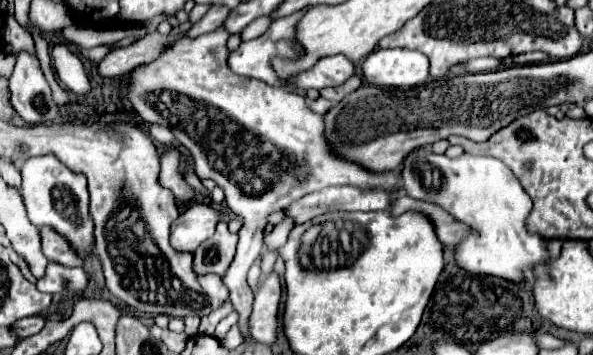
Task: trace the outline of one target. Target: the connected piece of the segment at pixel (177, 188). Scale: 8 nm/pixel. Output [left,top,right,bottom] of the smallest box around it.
[160,149,194,201]

